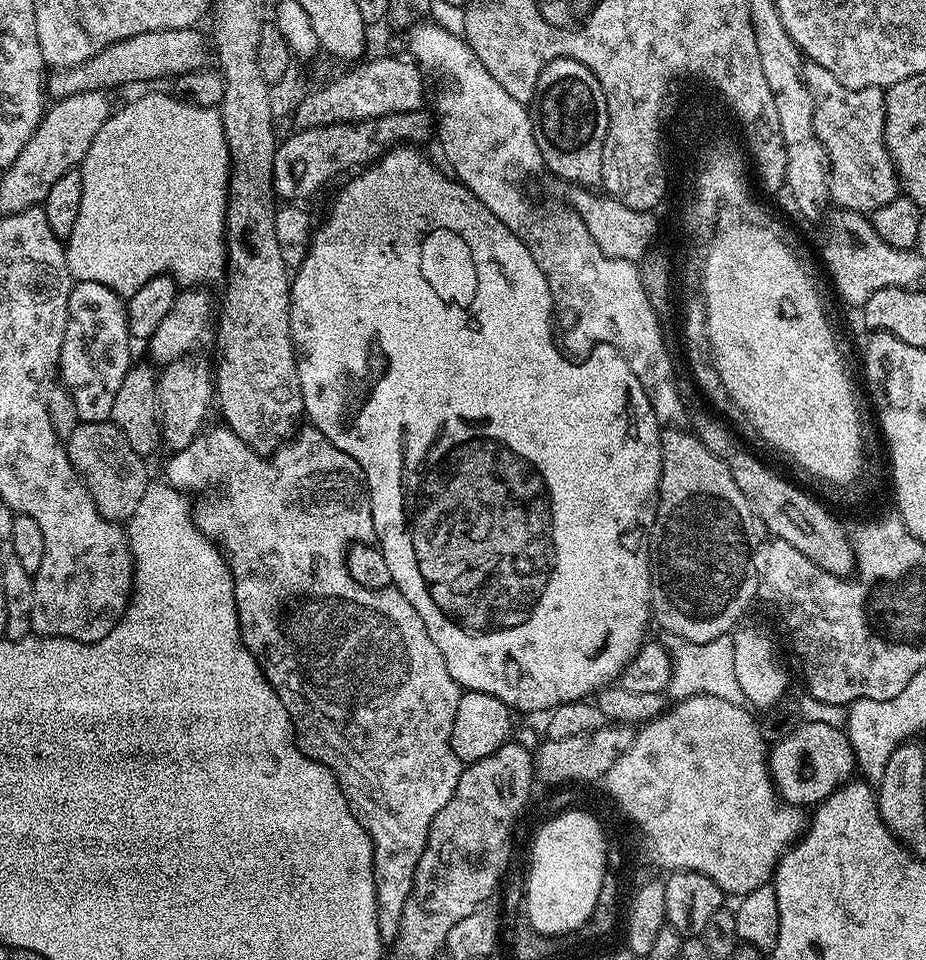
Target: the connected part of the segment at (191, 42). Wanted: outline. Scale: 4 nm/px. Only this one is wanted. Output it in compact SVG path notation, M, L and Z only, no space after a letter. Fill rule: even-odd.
M195 27L179 28L178 30L150 30L146 34L134 34L134 38L126 38L106 46L94 58L85 61L84 64L74 64L69 68L58 68L49 71L46 76L46 92L49 97L61 100L70 94L93 92L95 90L113 90L119 84L144 84L147 80L160 80L163 76L175 78L186 74L190 70L198 70L205 67L208 54L210 56L210 44Z

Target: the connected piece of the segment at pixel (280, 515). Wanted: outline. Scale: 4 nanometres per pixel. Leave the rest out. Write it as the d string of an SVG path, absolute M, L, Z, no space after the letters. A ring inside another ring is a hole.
M219 426L220 428L212 428L205 431L203 434L196 435L188 445L177 452L171 453L167 458L168 465L165 466L164 472L166 475L167 483L171 484L172 487L183 490L185 493L193 494L192 492L200 492L204 487L207 486L211 480L216 480L216 484L220 487L220 496L216 492L212 492L209 496L204 496L200 501L195 501L194 507L192 508L192 521L196 524L196 529L207 536L209 540L215 542L223 551L226 553L227 559L231 561L232 565L230 568L232 574L232 585L234 586L234 598L236 599L236 614L240 620L240 636L244 639L244 645L252 651L252 655L256 657L256 660L260 664L260 669L264 671L264 679L270 682L270 686L278 694L278 698L282 698L282 706L286 706L288 711L288 718L290 721L290 727L294 733L295 739L298 741L301 748L308 753L312 759L316 760L320 764L324 764L330 769L336 776L337 782L340 783L340 789L342 794L346 798L346 802L350 806L350 810L354 814L356 821L368 831L368 837L372 839L372 865L374 866L374 886L376 887L376 913L378 914L378 930L380 931L381 941L391 942L395 940L398 930L400 929L400 923L402 922L402 910L406 906L406 898L410 894L412 889L412 879L414 878L415 868L418 866L419 859L422 856L423 848L427 844L427 836L430 834L431 823L434 822L435 815L438 814L446 802L450 800L450 796L454 794L454 788L458 783L460 771L462 765L458 754L454 754L454 750L450 746L450 730L454 726L454 710L458 710L458 702L462 695L462 689L459 684L454 682L454 678L450 678L450 670L446 670L446 662L442 658L442 654L438 650L438 646L434 646L434 638L430 638L430 634L426 630L426 626L422 622L422 618L418 618L418 612L414 606L410 605L410 602L406 601L405 596L398 591L394 586L383 588L382 590L366 590L364 587L358 585L354 578L350 578L348 571L345 568L345 558L347 556L347 545L349 542L352 544L370 544L376 540L376 531L374 530L374 514L372 513L372 500L368 496L368 483L364 477L364 471L362 466L358 466L358 462L354 462L354 458L350 458L350 454L346 454L342 450L338 450L338 446L334 446L334 442L330 442L330 438L326 438L326 434L322 434L317 428L311 426L304 426L295 433L294 438L289 439L280 445L279 448L269 457L261 456L256 453L255 450L251 449L246 442L238 438L237 434L234 434L231 429L227 426Z

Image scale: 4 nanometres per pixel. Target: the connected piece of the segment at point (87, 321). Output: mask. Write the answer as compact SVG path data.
M75 281L68 295L68 321L58 361L59 383L74 400L74 410L83 422L102 422L111 417L114 394L118 394L122 378L134 363L124 305L122 297L102 282Z

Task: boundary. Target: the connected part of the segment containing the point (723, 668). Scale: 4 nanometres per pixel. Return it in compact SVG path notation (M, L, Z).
M664 632L662 643L664 649L672 656L672 677L666 689L667 695L673 701L688 699L694 695L713 695L715 698L722 698L723 701L743 705L745 703L742 694L742 685L738 682L738 674L734 674L734 642L732 636L717 634L711 638L692 639L676 636L672 632Z

